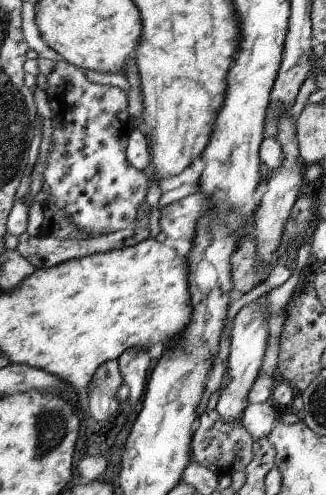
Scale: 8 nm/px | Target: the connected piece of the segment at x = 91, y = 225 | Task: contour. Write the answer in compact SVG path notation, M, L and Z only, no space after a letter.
M67 61L55 62L55 69L47 76L48 102L57 112L51 135L49 158L46 161L43 181L51 195L46 203L69 215L69 221L84 235L95 237L113 233L135 224L137 209L145 200L150 177L144 170L133 167L126 158L128 137L134 130L128 114L128 95L121 88L111 84L96 84L87 80L85 74Z

